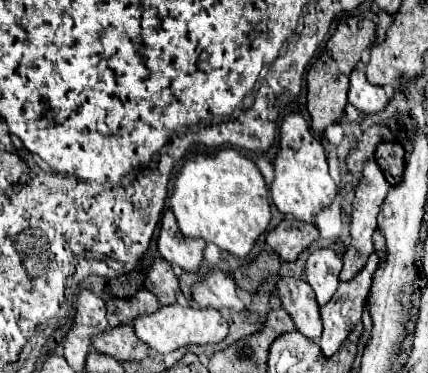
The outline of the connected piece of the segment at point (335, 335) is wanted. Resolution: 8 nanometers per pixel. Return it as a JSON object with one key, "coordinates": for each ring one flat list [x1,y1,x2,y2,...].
{"coordinates":[[371,253,365,267,357,273,357,277,353,277,351,281,339,283,339,289,335,291,331,301,321,307,323,335,321,335,319,347,327,357,341,347,341,343,347,339,353,325,361,321,363,301,369,295,377,265,379,265,377,255]]}

